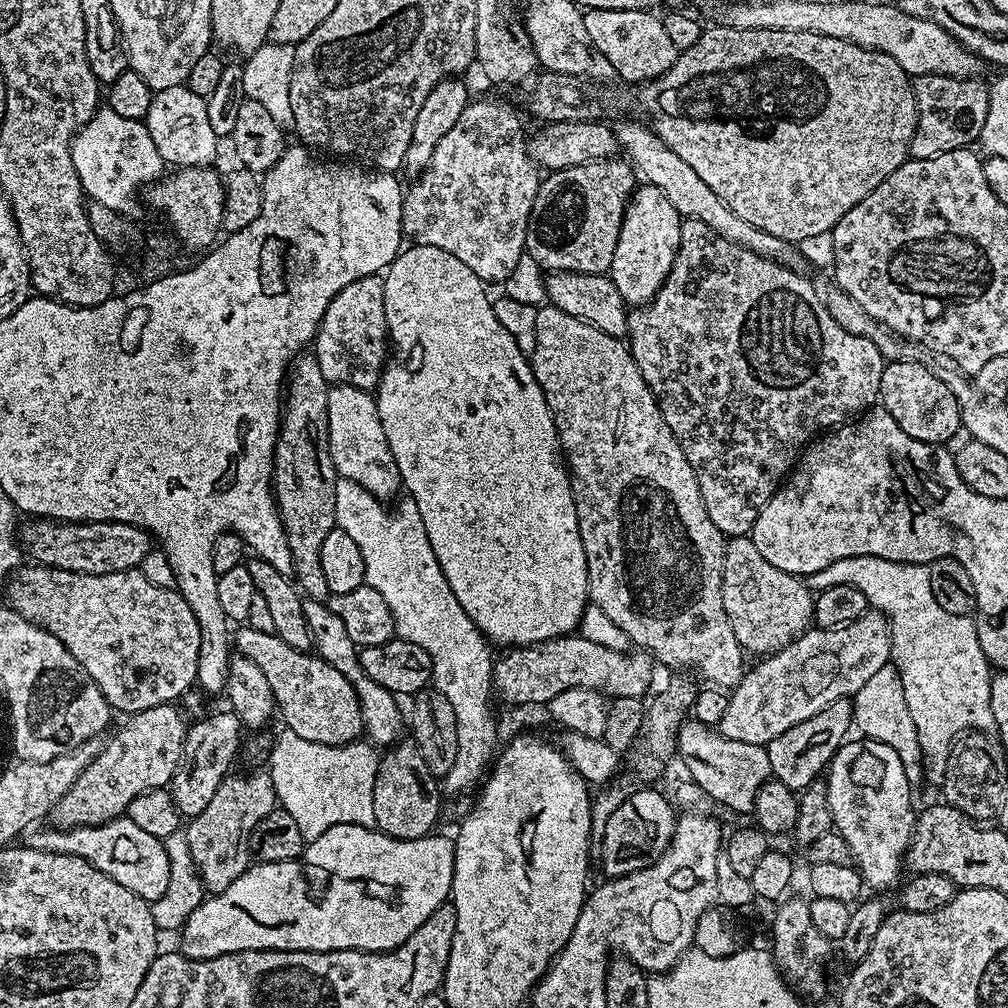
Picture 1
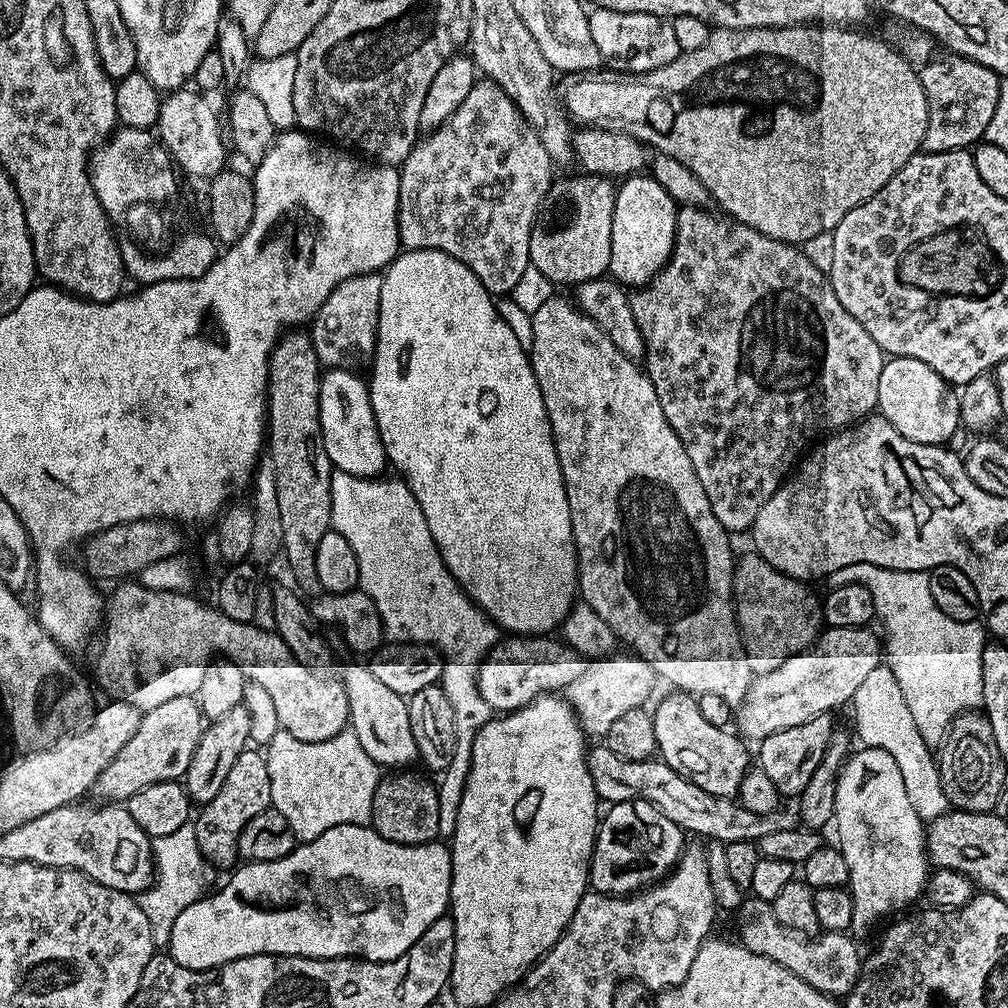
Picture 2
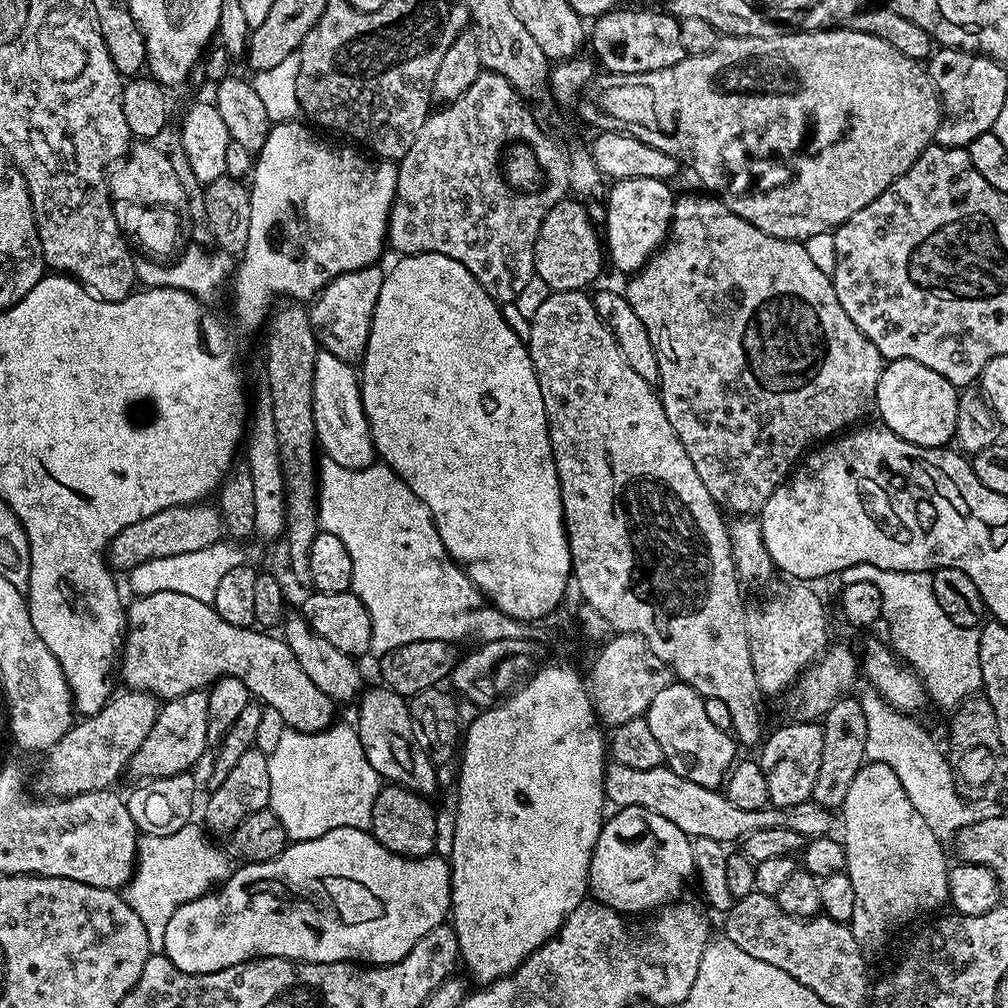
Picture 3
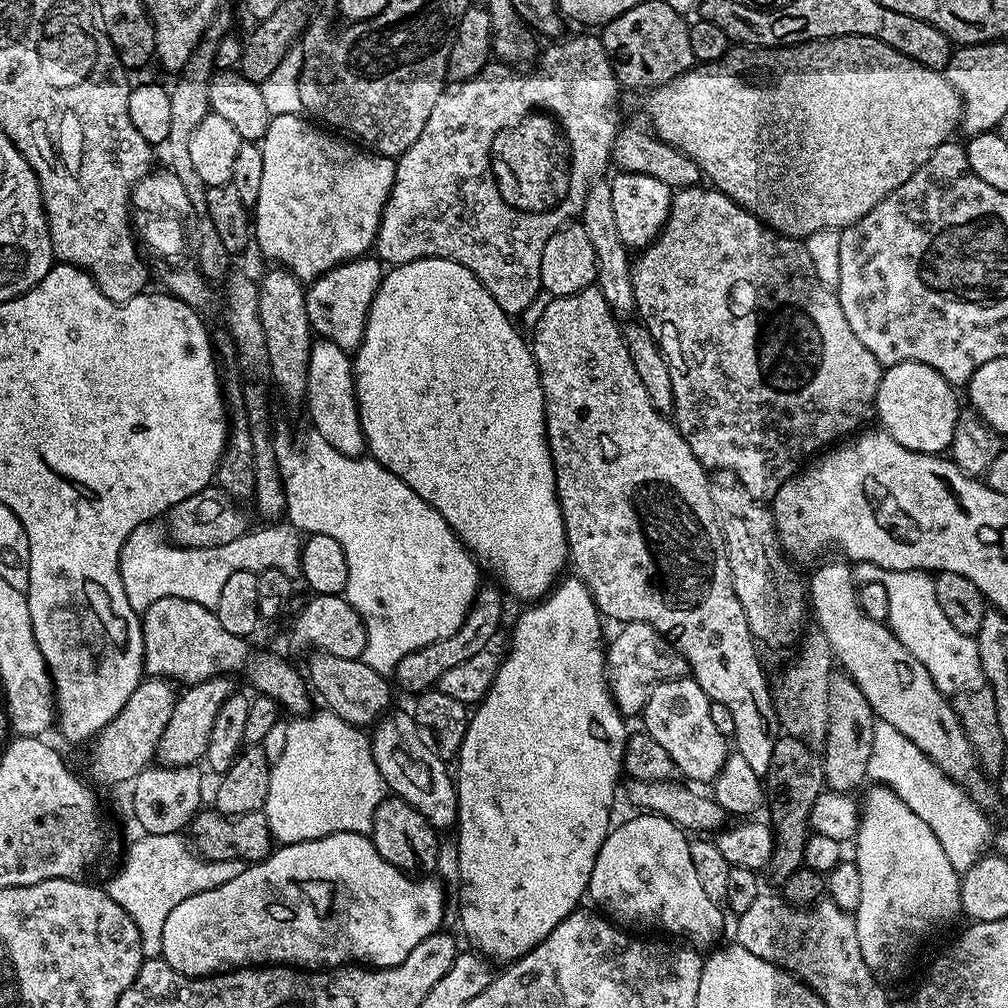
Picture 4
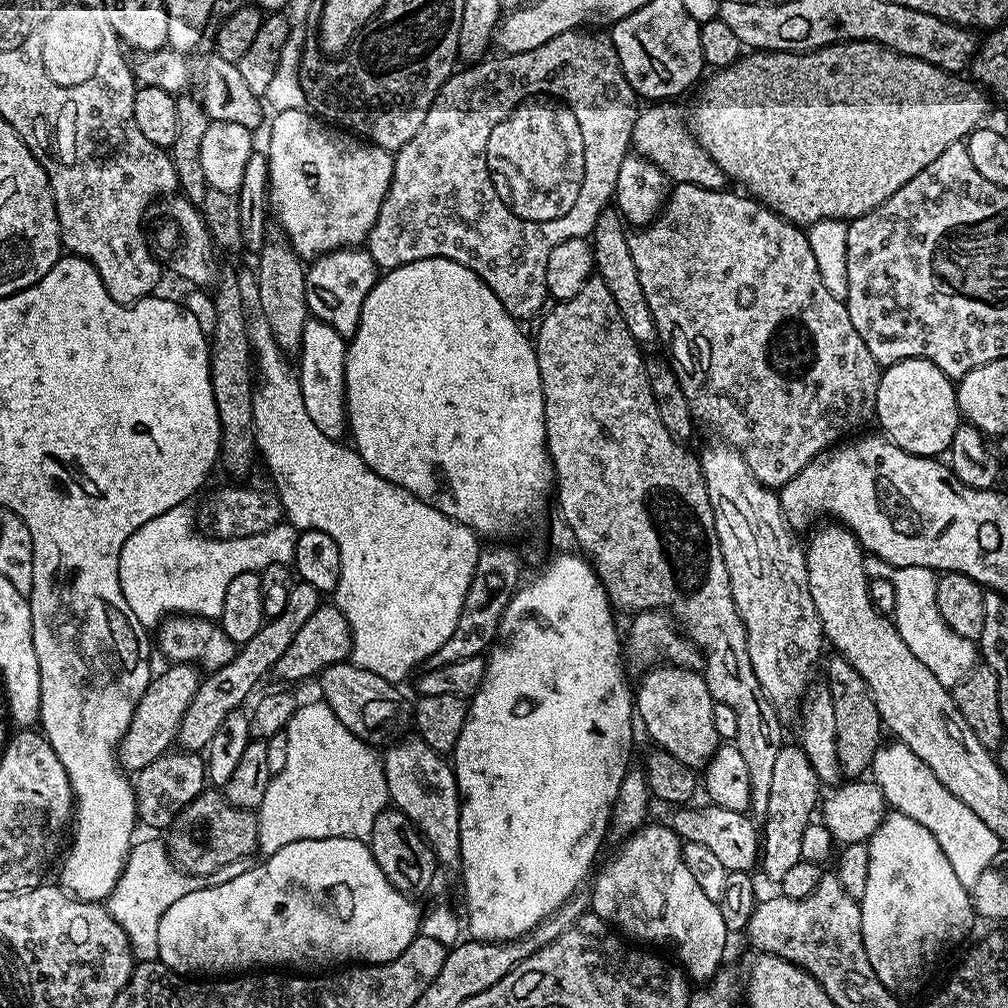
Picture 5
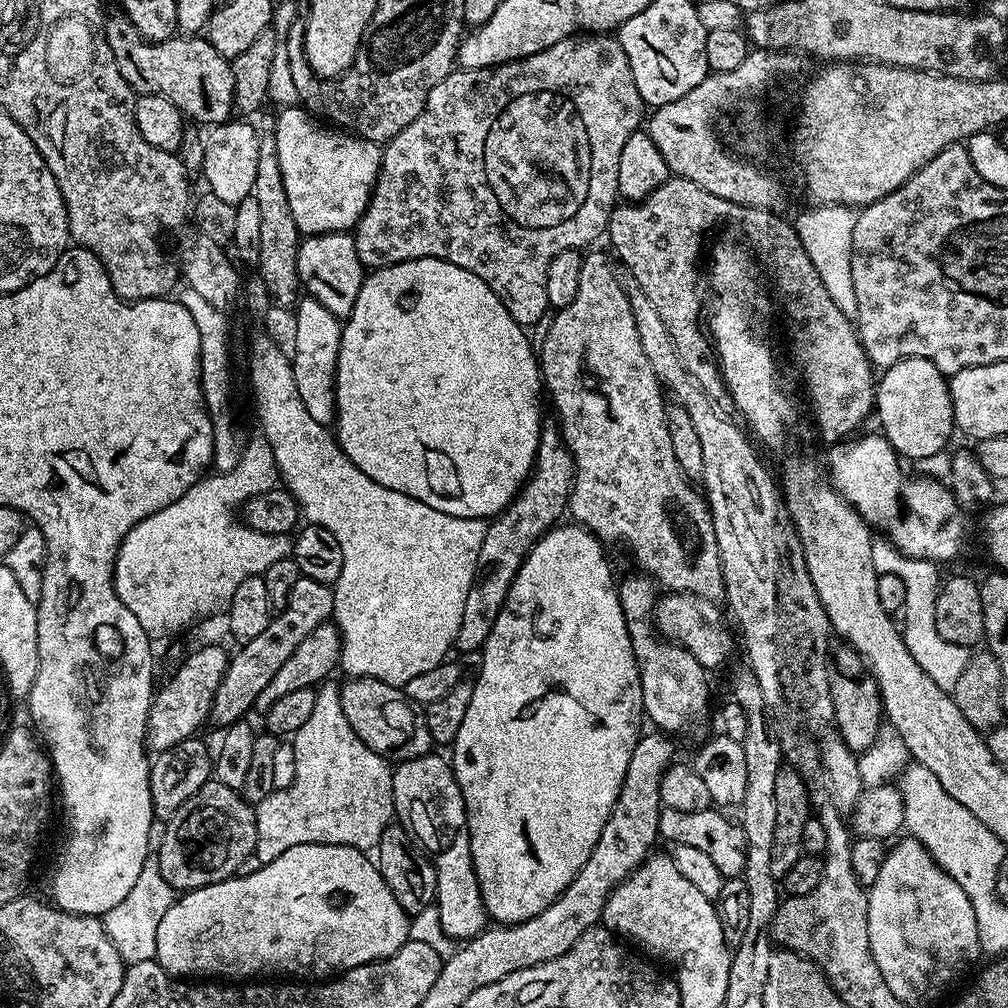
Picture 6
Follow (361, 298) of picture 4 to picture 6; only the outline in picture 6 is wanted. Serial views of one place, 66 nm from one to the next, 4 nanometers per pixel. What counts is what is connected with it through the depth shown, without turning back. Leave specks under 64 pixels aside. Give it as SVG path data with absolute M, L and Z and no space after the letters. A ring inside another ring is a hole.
M324 232L321 236L304 236L298 250L298 270L303 291L311 299L322 302L330 314L346 318L358 302L366 269L358 258L356 237L348 232Z

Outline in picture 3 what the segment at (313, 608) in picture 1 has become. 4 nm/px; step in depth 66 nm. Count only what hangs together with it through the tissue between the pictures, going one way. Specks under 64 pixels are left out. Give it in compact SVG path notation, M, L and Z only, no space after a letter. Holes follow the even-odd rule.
M379 687L369 692L367 689L358 700L360 709L356 712L354 727L360 736L362 750L366 750L366 758L370 758L370 766L374 766L381 781L399 784L425 798L431 797L431 792L436 788L438 768L417 737L416 728L412 724L411 707L406 706L405 697L399 696L391 688Z

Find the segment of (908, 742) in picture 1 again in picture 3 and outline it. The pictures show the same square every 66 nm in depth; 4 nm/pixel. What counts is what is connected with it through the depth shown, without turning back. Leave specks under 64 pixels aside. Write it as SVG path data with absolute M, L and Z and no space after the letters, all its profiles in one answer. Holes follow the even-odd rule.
M868 690L865 696L859 697L862 714L866 714L866 750L865 757L871 762L882 762L898 774L906 798L914 805L914 810L926 818L926 822L936 829L937 833L955 833L961 828L975 824L981 819L975 803L969 802L960 795L956 788L956 775L948 763L945 749L932 741L932 736L922 728L909 713L892 708L875 690Z

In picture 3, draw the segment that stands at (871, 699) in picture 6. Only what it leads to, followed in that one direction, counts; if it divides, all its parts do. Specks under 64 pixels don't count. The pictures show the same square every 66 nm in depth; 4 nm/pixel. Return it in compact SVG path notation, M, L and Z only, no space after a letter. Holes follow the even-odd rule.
M845 694L839 700L833 702L830 710L822 717L822 762L818 762L818 778L814 782L814 790L811 799L829 810L841 807L846 798L846 790L850 790L850 782L854 780L854 774L858 772L866 762L864 751L866 750L866 714L862 714L862 706L859 699L852 694Z

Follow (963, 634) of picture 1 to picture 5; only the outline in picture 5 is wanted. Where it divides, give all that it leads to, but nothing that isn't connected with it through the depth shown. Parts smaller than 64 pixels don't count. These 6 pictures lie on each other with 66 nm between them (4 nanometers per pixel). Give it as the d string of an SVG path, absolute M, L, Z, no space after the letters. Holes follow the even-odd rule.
M869 555L864 561L864 569L871 576L871 579L886 578L890 586L894 586L894 602L896 611L894 613L894 623L898 634L902 634L902 642L910 646L914 653L914 658L942 682L942 686L952 689L955 684L962 682L971 668L978 664L978 644L970 638L962 638L946 626L942 614L938 614L936 599L938 590L936 582L937 573L931 568L922 566L902 566L895 568L893 564L887 564L884 560L879 560L876 556Z

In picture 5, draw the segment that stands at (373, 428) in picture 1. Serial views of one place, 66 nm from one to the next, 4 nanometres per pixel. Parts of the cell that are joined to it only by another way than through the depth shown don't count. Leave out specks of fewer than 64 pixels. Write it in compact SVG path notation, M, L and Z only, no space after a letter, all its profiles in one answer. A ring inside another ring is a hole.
M312 318L304 327L302 334L302 346L298 353L298 375L300 377L300 389L302 390L302 402L306 406L306 414L326 434L326 438L340 440L346 432L348 423L348 407L346 406L346 390L344 389L344 354L346 351L345 337L338 334L332 326L326 326L326 322Z

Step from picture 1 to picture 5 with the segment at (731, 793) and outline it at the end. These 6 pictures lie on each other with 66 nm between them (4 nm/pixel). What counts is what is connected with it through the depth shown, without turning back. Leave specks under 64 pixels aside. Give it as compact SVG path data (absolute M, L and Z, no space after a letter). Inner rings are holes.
M664 664L663 666L653 666L643 673L644 681L640 688L634 692L634 712L644 723L644 728L648 731L651 742L657 748L665 748L678 762L682 762L688 768L697 770L703 769L722 741L718 730L714 730L714 701L710 690L706 686L703 675L694 670L685 668L675 668L673 664Z

